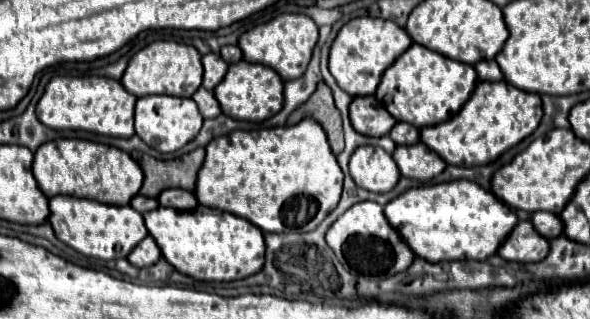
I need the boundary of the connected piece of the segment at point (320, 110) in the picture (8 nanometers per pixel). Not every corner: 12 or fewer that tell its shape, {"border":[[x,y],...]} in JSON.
{"border":[[331,89],[317,91],[287,119],[289,125],[311,117],[327,133],[331,151],[343,151],[343,127]]}

